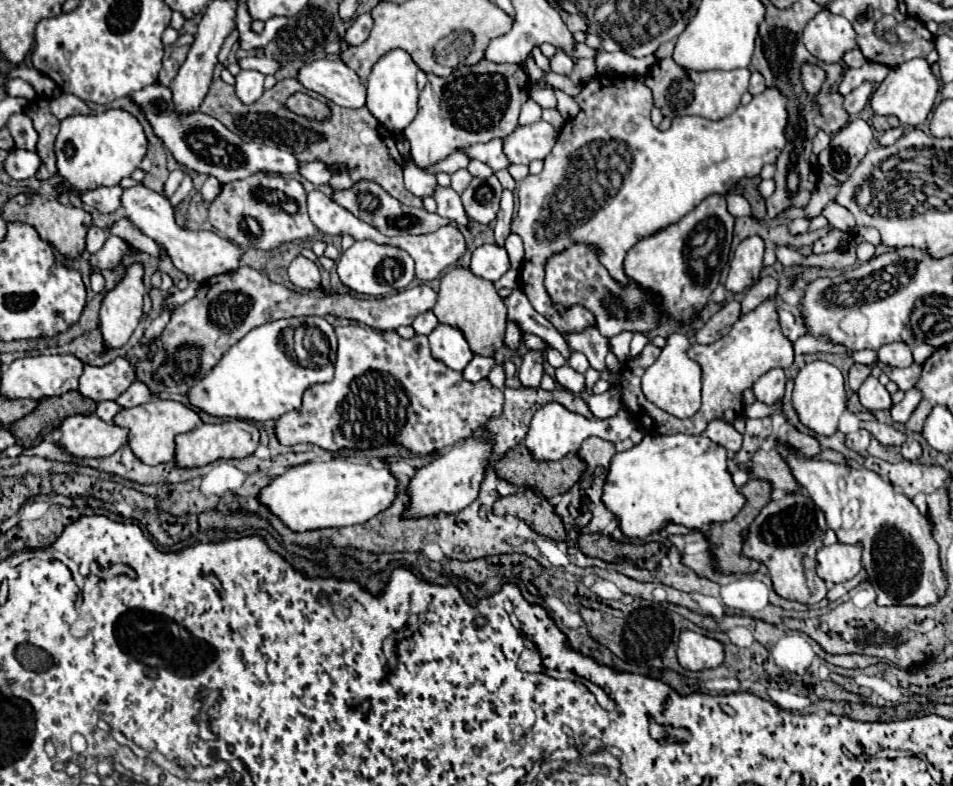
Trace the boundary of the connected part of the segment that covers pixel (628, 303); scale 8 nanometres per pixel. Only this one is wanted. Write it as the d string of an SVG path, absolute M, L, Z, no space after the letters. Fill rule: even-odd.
M575 243L547 259L545 287L557 305L581 305L589 309L597 319L597 329L609 339L623 331L645 335L665 323L663 301L659 301L659 295L635 285L631 279L627 285L619 285L619 281L599 265L597 249L587 243Z

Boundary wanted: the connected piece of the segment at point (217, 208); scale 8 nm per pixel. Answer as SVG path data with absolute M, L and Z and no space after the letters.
M253 173L251 177L223 185L217 199L209 205L209 223L227 239L263 251L277 249L283 243L307 239L317 233L307 215L305 189L291 177L269 177L267 173Z

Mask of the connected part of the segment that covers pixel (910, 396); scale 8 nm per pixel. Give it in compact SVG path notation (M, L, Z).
M917 387L909 389L909 391L905 393L903 401L897 403L897 405L891 409L891 417L893 417L893 421L897 421L897 423L907 423L907 419L909 419L911 413L917 409L917 405L919 405L921 399L923 399L923 393L919 393Z

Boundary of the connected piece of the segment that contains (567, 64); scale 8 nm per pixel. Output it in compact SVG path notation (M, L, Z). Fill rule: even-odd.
M557 51L555 57L551 57L551 71L553 71L553 73L567 75L571 69L573 69L573 59L571 59L567 53Z

